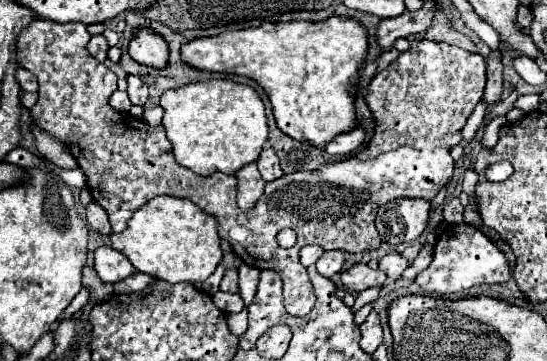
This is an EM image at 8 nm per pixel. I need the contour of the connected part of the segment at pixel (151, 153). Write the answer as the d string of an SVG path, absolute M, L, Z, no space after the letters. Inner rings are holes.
M35 19L31 25L27 25L27 29L21 31L21 35L19 35L19 39L17 39L17 63L19 63L19 67L31 71L31 73L37 77L37 81L39 81L39 101L37 101L37 105L31 109L31 117L37 121L37 125L39 125L43 131L49 131L55 139L59 139L59 141L69 149L69 153L77 159L79 167L81 167L83 173L87 175L87 185L91 187L93 199L95 199L95 201L107 211L107 215L109 215L111 229L113 229L115 233L123 231L123 229L127 227L127 221L131 219L131 215L133 215L139 207L143 207L147 201L151 201L153 197L171 195L171 197L191 199L203 213L213 215L213 217L217 219L219 237L231 243L233 253L235 253L237 257L241 257L247 265L251 265L251 267L255 267L255 269L259 269L259 271L261 271L261 269L273 269L273 271L277 271L277 273L281 275L281 279L283 279L285 309L287 309L291 315L305 315L305 313L309 313L311 307L315 305L313 287L306 268L299 265L297 249L301 249L301 247L307 245L307 243L315 243L315 245L319 245L319 247L323 247L323 249L339 249L339 251L349 251L349 253L363 253L363 251L379 249L381 237L379 237L379 233L377 233L377 229L375 229L375 213L377 213L377 209L379 209L381 205L385 205L385 203L389 203L389 201L395 201L395 199L401 199L401 197L411 197L411 199L421 197L421 199L431 201L431 199L439 193L439 189L441 189L441 187L447 183L447 179L453 175L453 165L455 165L455 161L453 161L453 157L451 157L451 149L453 149L455 145L459 145L459 141L463 139L463 137L461 137L461 129L465 127L467 117L471 115L471 111L475 109L475 105L481 101L483 89L485 89L485 67L487 67L487 63L485 63L485 59L483 59L479 53L469 53L469 51L463 51L463 49L459 49L459 47L453 47L453 45L447 45L447 43L439 43L439 41L427 41L427 39L413 43L411 49L405 51L405 53L399 53L399 57L393 59L387 69L377 71L375 77L373 77L373 81L369 83L369 87L367 87L367 91L365 91L365 101L367 101L367 105L369 105L369 109L371 109L371 115L373 115L373 119L375 119L375 131L373 131L373 137L371 137L369 145L367 145L363 151L359 151L357 155L353 155L351 159L343 159L343 161L337 161L337 163L323 163L323 167L319 167L319 169L315 169L315 171L297 171L297 173L283 175L283 177L279 177L279 179L267 183L267 185L265 185L265 193L263 193L263 197L259 199L259 203L257 203L251 211L243 213L243 211L239 209L239 205L237 205L237 199L235 199L235 195L237 195L237 179L235 179L233 175L215 173L215 175L211 175L211 177L201 177L201 175L197 175L197 173L191 173L191 169L181 167L181 165L175 161L173 151L171 151L171 141L167 139L167 135L165 135L165 131L163 131L163 125L159 125L159 127L149 127L145 121L135 119L135 117L131 117L129 113L117 113L117 111L113 111L113 109L109 107L109 97L111 97L111 93L117 89L117 75L115 75L111 69L107 69L103 63L99 63L97 59L93 59L93 57L89 55L89 51L87 51L87 41L89 41L89 39L91 39L91 35L87 33L87 27L85 27L83 23L55 23L55 21L49 21L49 19ZM287 227L297 233L297 245L291 247L291 249L279 247L279 245L277 245L277 239L275 239L277 233L279 233L281 229L287 229Z

